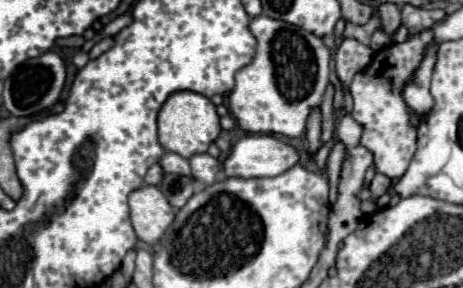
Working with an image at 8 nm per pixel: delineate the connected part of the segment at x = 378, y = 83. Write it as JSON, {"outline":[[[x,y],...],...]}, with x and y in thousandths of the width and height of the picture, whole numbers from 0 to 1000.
{"outline":[[[911,104],[903,118],[881,125],[868,153],[842,153],[829,167],[829,215],[821,222],[808,188],[808,222],[825,229],[808,257],[808,222],[790,243],[773,250],[760,278],[756,326],[765,347],[760,410],[782,438],[782,507],[795,514],[808,535],[808,576],[812,597],[834,604],[838,618],[855,625],[877,597],[877,576],[886,569],[894,521],[898,521],[898,438],[890,431],[890,389],[881,361],[873,354],[873,306],[894,285],[898,243],[907,236],[920,174],[933,160],[937,118],[933,104]]]}

